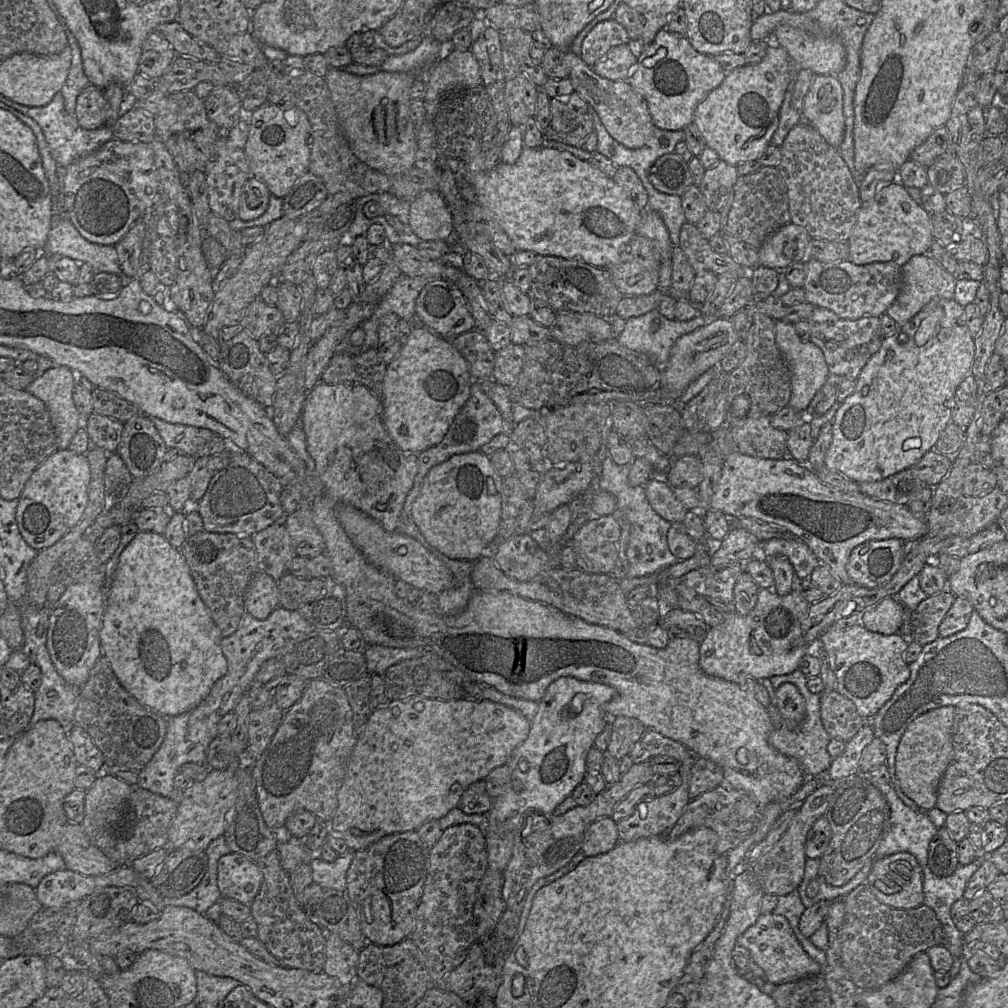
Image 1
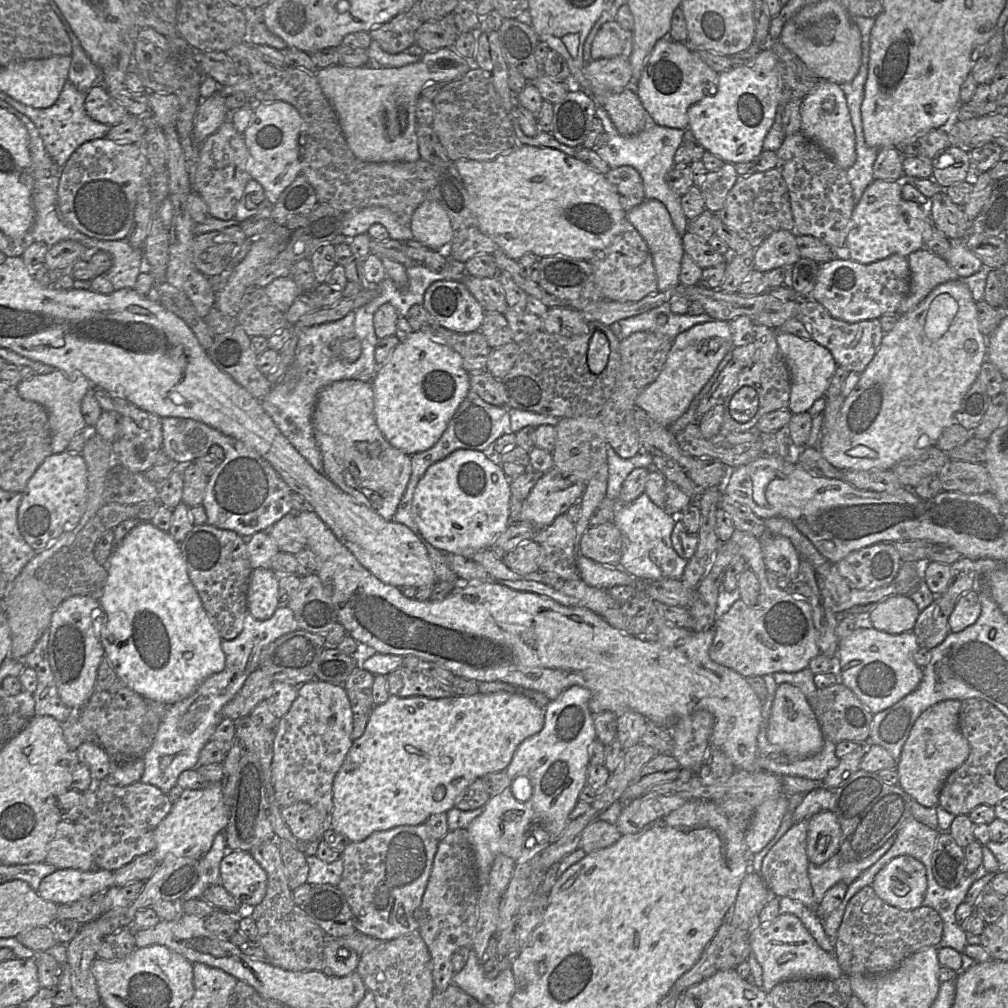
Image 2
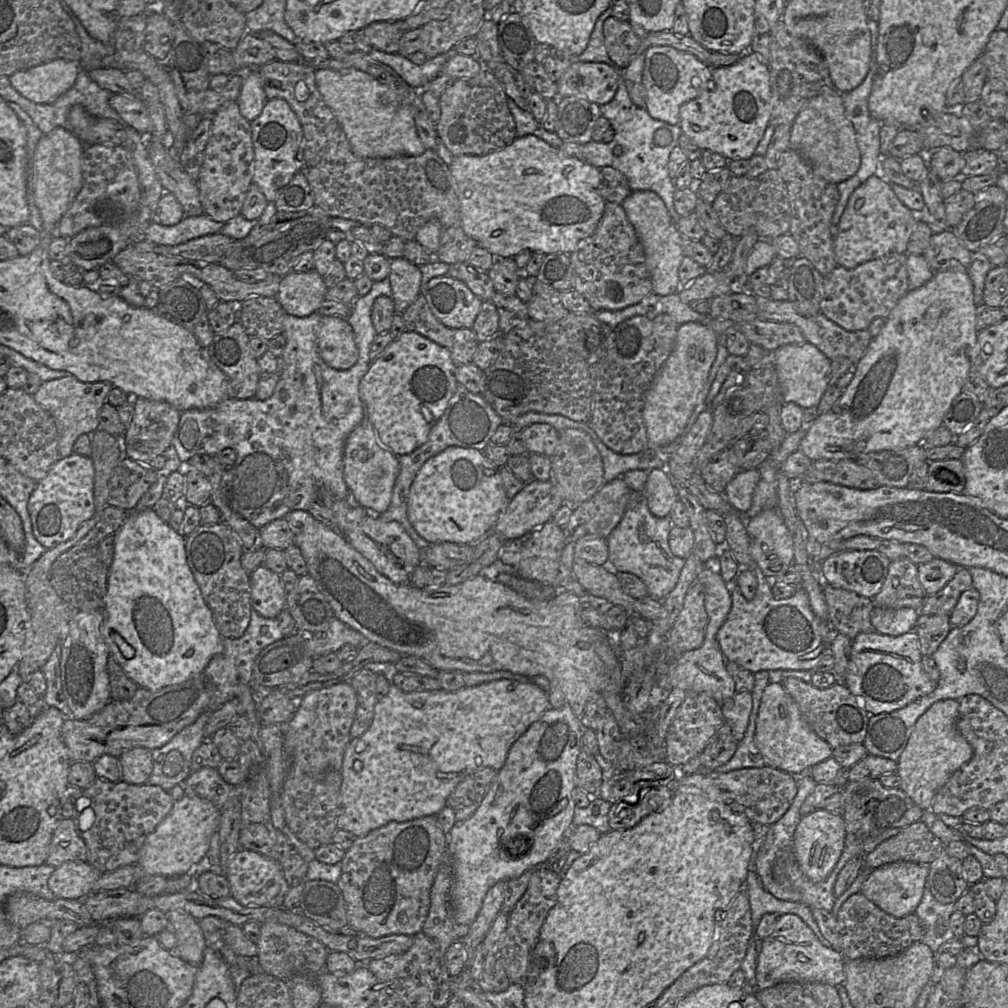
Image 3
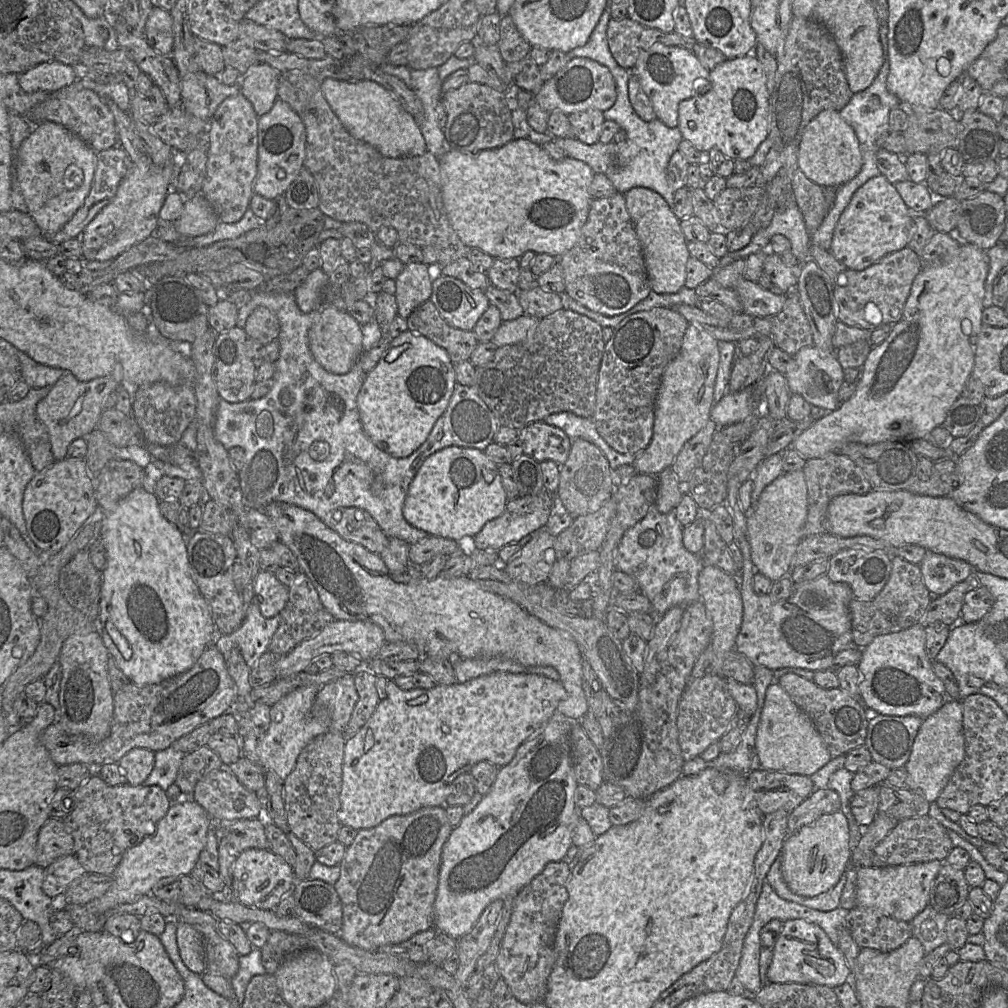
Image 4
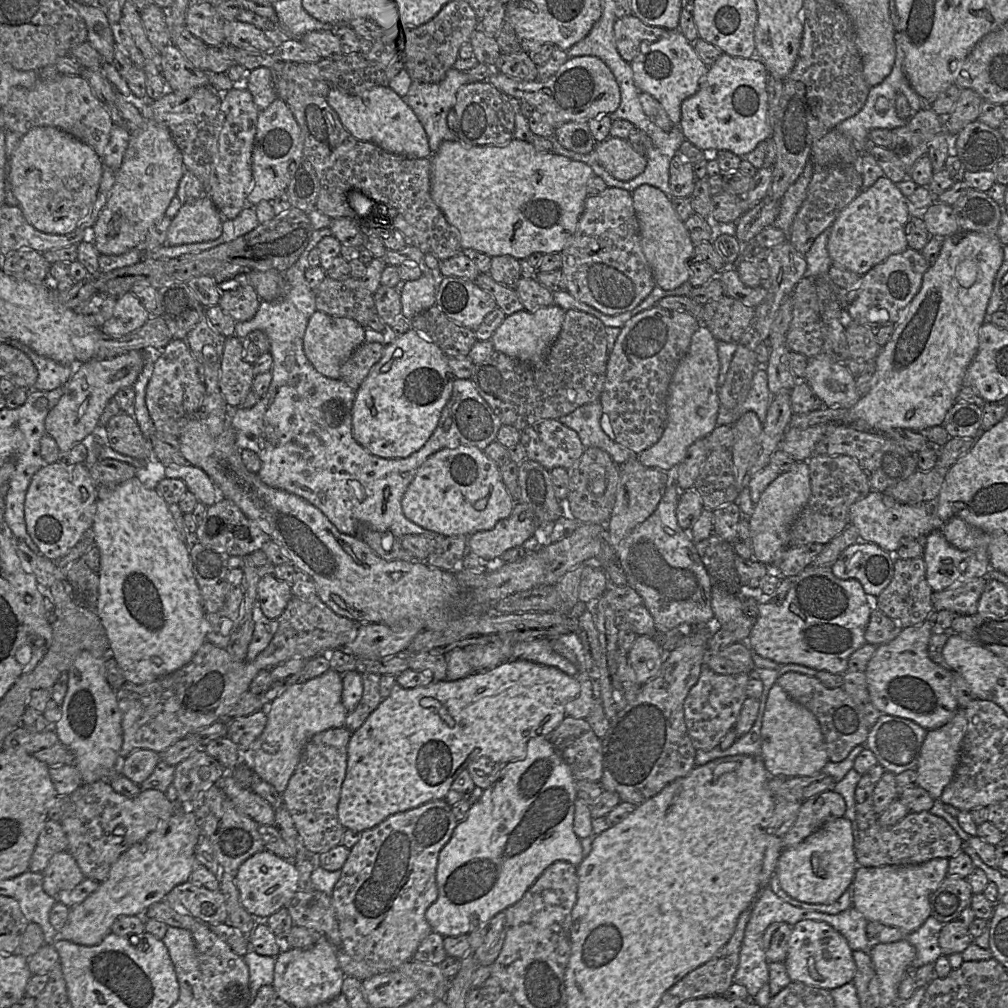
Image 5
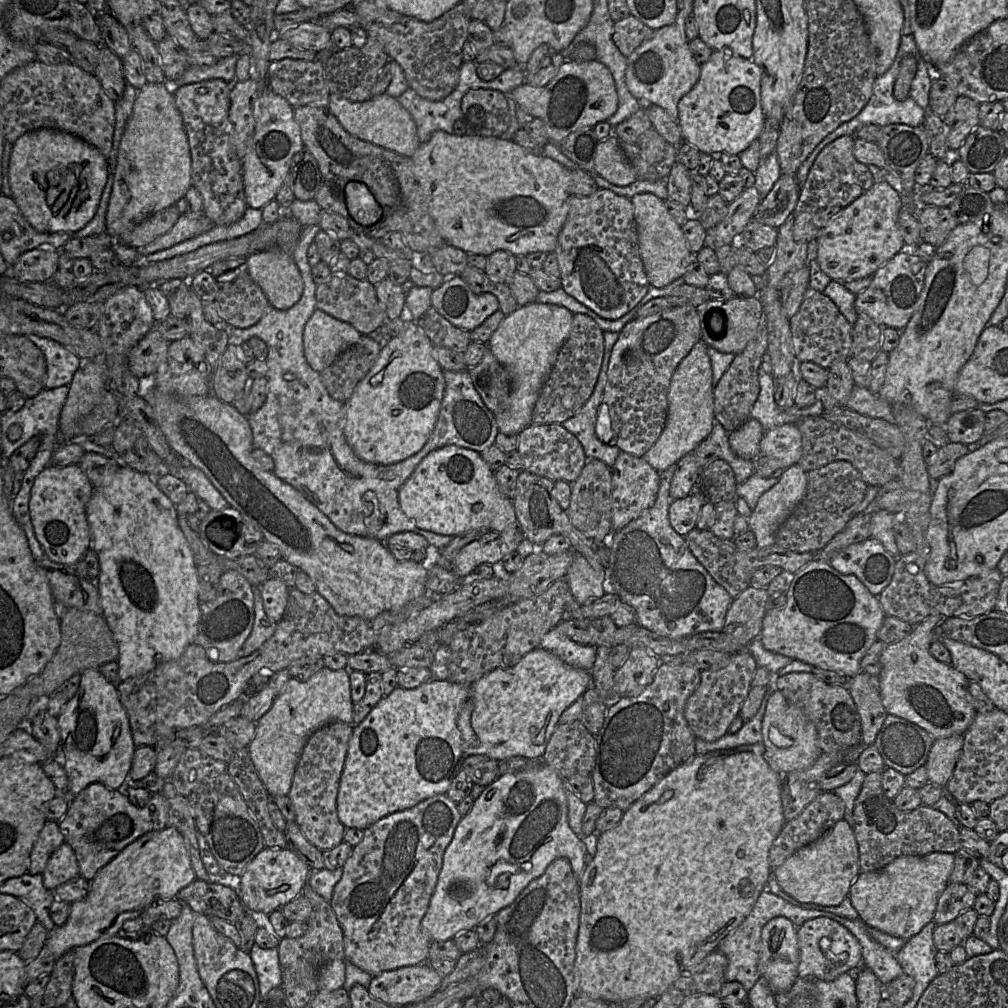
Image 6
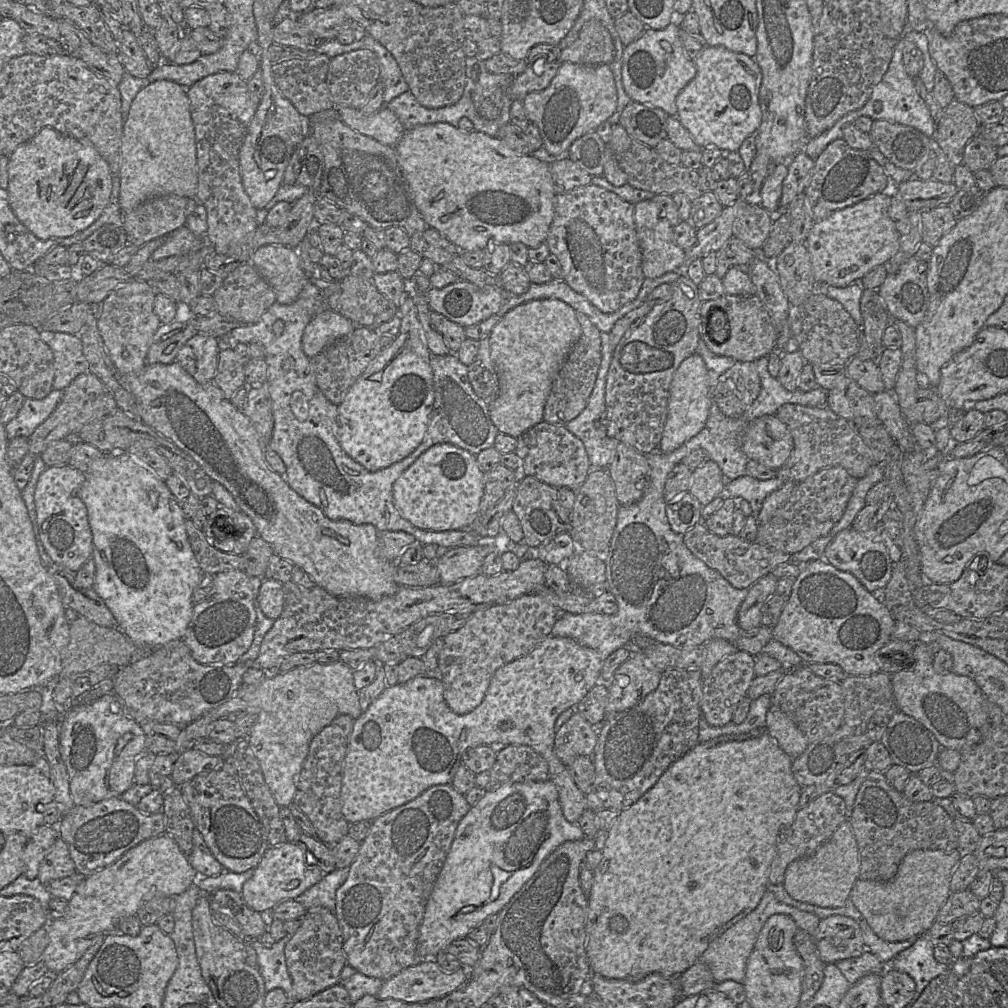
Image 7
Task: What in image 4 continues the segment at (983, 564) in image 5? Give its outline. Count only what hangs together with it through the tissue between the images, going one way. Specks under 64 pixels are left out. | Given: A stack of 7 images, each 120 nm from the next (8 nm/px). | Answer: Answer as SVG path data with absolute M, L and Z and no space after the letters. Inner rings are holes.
M926 551L919 565L931 599L932 596L947 593L960 582L969 581L975 574L975 569L969 563L930 551Z

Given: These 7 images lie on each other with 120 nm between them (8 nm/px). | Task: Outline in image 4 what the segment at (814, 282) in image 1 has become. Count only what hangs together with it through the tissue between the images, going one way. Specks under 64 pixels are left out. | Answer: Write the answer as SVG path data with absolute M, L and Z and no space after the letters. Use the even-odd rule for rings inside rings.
M905 247L884 256L862 271L846 269L843 273L848 279L847 284L834 286L838 320L847 326L870 332L886 324L896 324L902 317L913 281L924 266L920 255Z

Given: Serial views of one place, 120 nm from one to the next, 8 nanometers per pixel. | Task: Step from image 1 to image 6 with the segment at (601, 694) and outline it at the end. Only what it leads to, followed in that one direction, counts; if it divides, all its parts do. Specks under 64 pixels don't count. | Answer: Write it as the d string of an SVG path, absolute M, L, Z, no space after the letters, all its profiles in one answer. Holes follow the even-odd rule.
M542 761L532 762L526 770L501 775L484 788L470 811L461 818L445 849L435 890L421 921L431 941L453 940L459 933L473 930L488 918L496 916L557 858L568 859L576 877L582 876L587 850L582 837L576 835L569 825L565 788L565 779Z

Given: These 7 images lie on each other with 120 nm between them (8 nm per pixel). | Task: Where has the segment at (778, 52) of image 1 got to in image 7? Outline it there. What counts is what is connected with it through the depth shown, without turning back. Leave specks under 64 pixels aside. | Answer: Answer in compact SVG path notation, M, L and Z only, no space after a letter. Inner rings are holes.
M705 45L694 63L696 75L676 99L677 118L701 148L715 145L724 153L736 152L748 136L756 133L762 121L759 105L762 71L753 57L731 51L723 46Z

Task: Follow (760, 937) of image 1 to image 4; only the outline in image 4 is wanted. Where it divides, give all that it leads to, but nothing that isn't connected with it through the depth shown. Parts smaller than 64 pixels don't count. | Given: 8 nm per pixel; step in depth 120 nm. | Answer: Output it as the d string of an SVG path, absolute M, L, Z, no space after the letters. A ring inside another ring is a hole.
M790 919L783 923L772 954L767 970L767 979L772 983L817 984L835 988L845 983L850 974L844 955L825 931L804 919Z

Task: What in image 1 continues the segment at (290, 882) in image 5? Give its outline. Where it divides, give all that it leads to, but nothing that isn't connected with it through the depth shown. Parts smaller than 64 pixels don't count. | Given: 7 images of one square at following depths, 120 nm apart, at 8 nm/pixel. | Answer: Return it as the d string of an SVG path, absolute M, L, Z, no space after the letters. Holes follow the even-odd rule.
M229 853L217 862L217 887L221 897L249 905L257 895L262 874L255 861Z

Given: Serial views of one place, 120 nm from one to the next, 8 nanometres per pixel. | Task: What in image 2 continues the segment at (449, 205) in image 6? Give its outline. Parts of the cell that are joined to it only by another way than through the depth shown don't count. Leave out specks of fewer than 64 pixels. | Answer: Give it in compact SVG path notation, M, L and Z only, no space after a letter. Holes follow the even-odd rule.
M518 144L493 160L460 159L454 165L461 176L469 197L469 207L476 216L480 231L513 260L526 253L533 253L538 258L566 255L578 260L593 260L602 255L628 220L618 194L605 175L555 148Z

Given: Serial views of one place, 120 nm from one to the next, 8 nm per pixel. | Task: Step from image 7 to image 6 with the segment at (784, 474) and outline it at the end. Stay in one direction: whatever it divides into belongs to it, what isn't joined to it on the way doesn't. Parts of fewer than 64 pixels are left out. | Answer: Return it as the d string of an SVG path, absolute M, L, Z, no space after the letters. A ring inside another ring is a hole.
M822 415L799 418L795 425L802 437L802 455L797 465L805 472L842 460L850 462L869 486L880 488L889 481L897 479L899 460L890 456L869 439L826 420Z

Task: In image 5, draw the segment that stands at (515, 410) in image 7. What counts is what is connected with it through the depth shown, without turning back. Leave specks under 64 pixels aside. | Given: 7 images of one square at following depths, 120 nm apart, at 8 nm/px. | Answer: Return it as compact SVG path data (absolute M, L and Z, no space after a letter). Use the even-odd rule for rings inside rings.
M557 305L540 307L534 311L520 310L506 316L494 331L490 341L495 351L516 358L525 363L538 363L543 360L561 330L565 310Z

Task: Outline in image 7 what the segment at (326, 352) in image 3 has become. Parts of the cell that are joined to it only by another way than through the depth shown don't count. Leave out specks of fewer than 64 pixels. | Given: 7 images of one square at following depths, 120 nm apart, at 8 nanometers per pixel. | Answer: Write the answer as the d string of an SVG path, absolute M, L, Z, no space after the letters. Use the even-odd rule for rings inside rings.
M324 309L310 320L304 330L303 352L310 359L336 340L350 334L355 327L349 319L331 309Z

